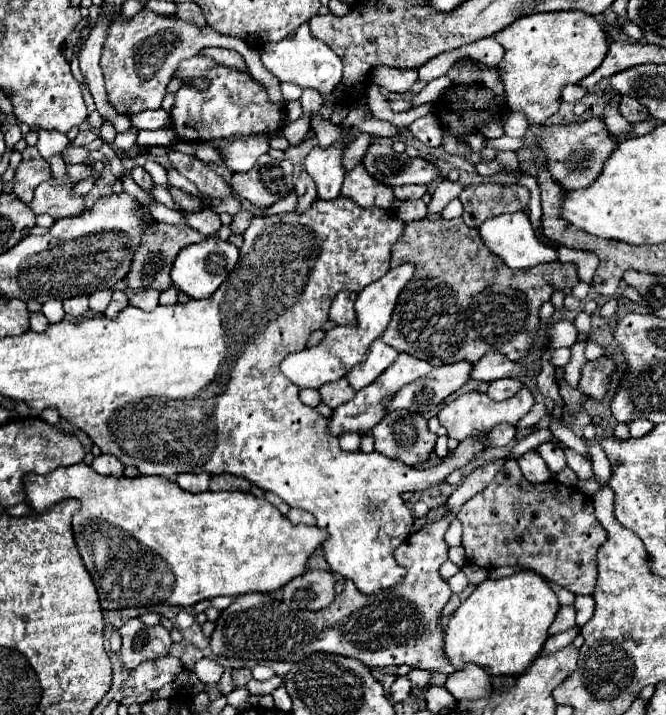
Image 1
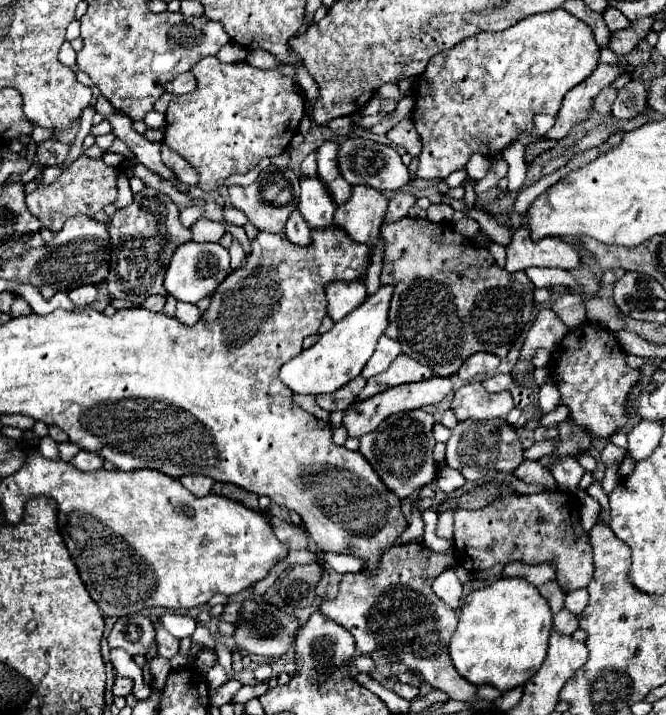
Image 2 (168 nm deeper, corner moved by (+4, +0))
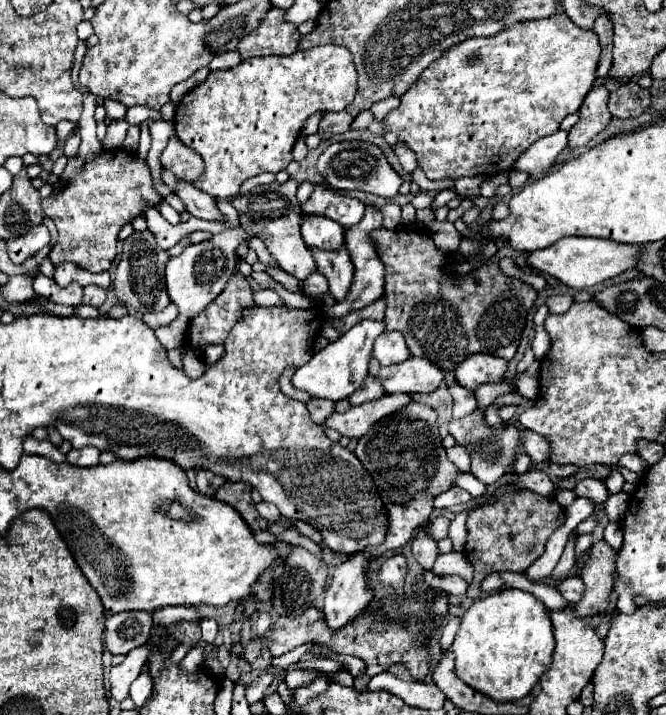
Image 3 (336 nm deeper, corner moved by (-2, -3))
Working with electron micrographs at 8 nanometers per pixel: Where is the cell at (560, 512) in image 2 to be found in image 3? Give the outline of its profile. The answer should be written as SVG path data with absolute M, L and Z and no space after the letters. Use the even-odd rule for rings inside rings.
M510 490L498 502L482 504L468 516L466 546L464 554L474 566L474 580L468 586L470 598L482 596L482 580L492 572L526 572L546 548L550 534L560 528L566 520L566 512L554 498L540 496L530 490Z

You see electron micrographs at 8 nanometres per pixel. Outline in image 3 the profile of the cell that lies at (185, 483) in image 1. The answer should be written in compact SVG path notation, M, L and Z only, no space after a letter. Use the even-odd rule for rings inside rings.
M198 470L198 474L196 474L198 490L206 496L212 496L216 492L216 488L220 488L224 482L226 482L226 478L222 478L210 470Z

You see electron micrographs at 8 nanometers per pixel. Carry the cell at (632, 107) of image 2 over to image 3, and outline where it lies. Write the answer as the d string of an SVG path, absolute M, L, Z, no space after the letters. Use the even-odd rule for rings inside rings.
M628 82L614 90L608 100L608 110L616 118L636 118L650 106L650 90L636 82Z

